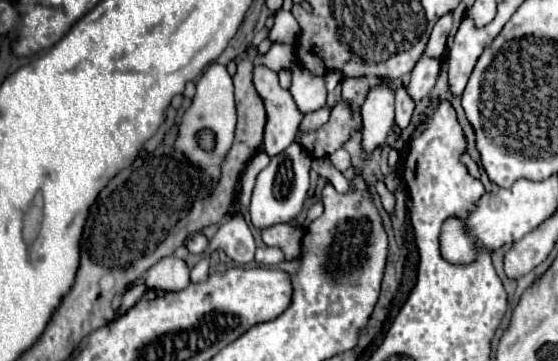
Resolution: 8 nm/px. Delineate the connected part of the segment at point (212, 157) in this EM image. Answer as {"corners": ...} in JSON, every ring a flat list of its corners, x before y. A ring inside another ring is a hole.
{"corners":[[211,63,201,79,195,83,195,97,191,107,183,113,181,123,177,127,177,137,173,147,185,155,189,165,197,165,209,181,217,181,217,173,221,173,221,161,225,161,225,153,229,153,235,137,235,125,237,125,237,113,235,113,235,99,233,99,233,79,227,73,227,67,221,63],[209,129,215,135,215,147,211,151,201,149,197,141,197,133]]}

